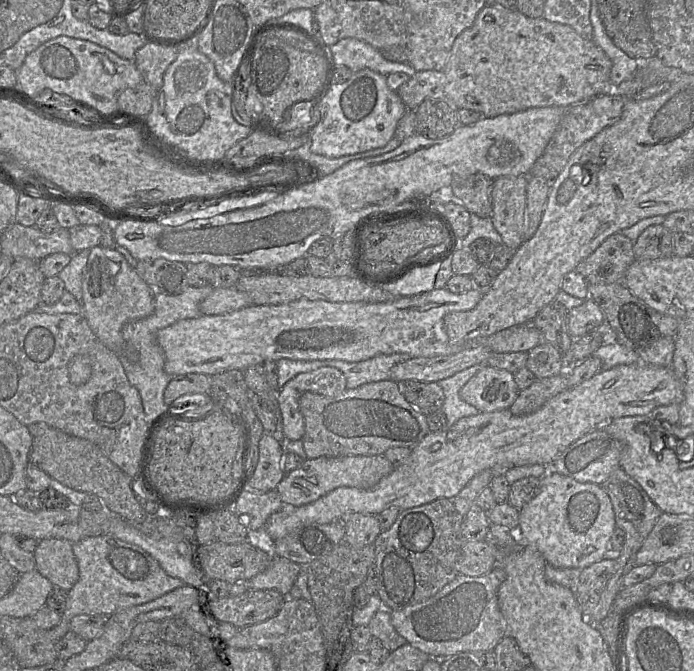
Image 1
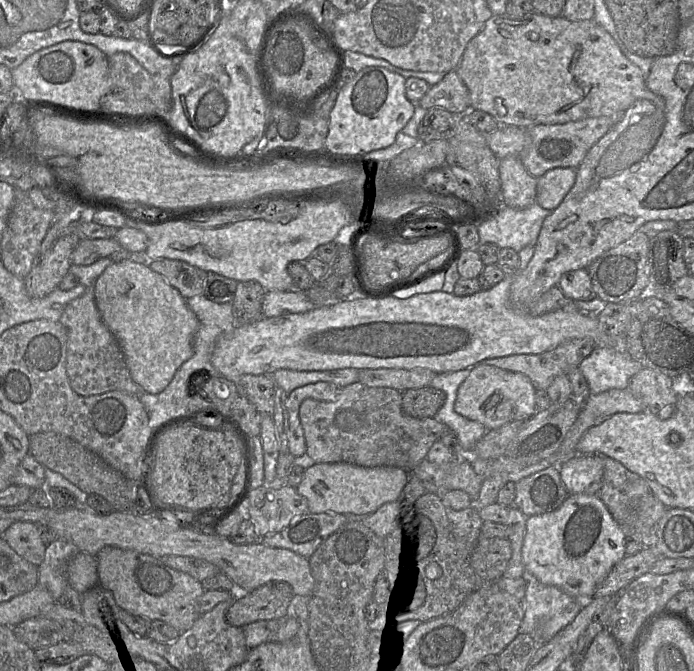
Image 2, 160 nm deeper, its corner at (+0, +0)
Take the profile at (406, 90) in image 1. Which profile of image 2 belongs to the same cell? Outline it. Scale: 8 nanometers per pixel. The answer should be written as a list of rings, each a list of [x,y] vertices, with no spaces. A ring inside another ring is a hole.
[[[455,71],[446,73],[415,105],[426,110],[441,107],[457,116],[464,116],[471,109],[469,90]]]

